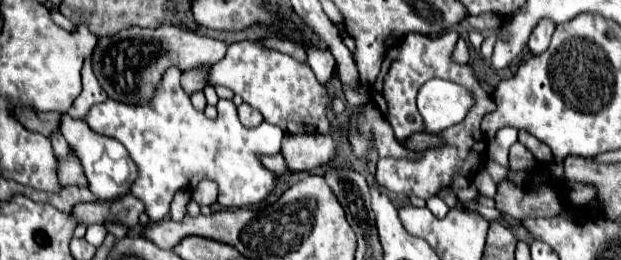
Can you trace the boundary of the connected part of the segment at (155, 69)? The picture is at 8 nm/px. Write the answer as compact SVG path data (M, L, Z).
M160 25L154 29L130 27L116 35L102 37L98 41L92 55L92 69L110 99L140 105L140 103L148 103L156 95L162 75L170 67L176 67L176 61L180 71L198 69L204 65L218 63L224 57L226 49L228 49L228 43L220 39L184 31L176 25L166 25L166 27Z

